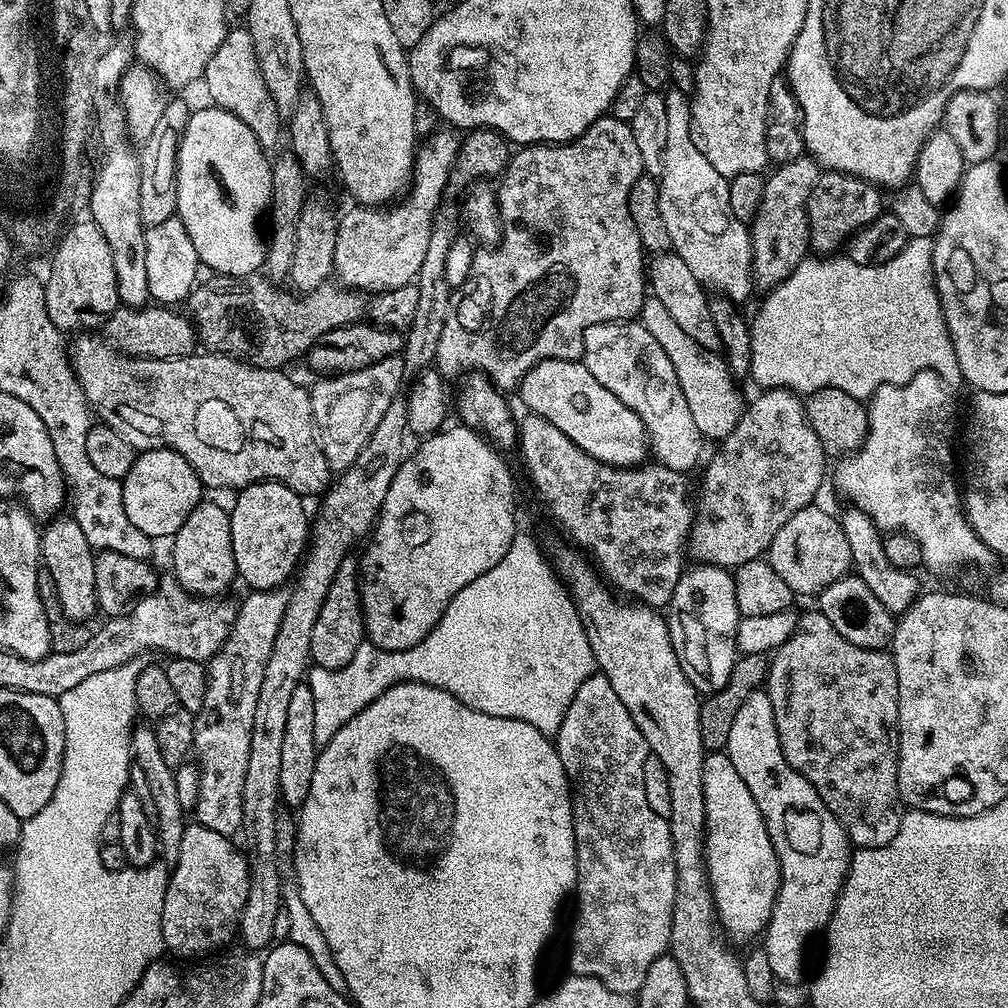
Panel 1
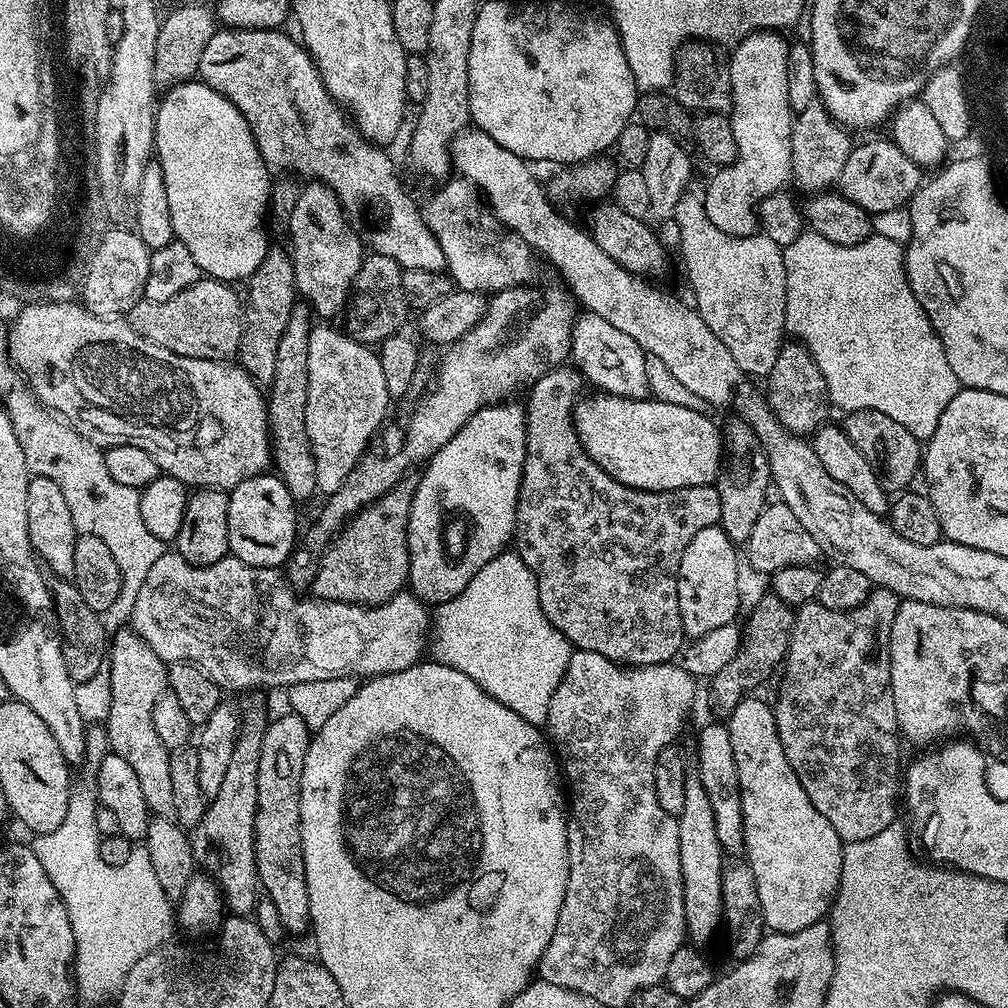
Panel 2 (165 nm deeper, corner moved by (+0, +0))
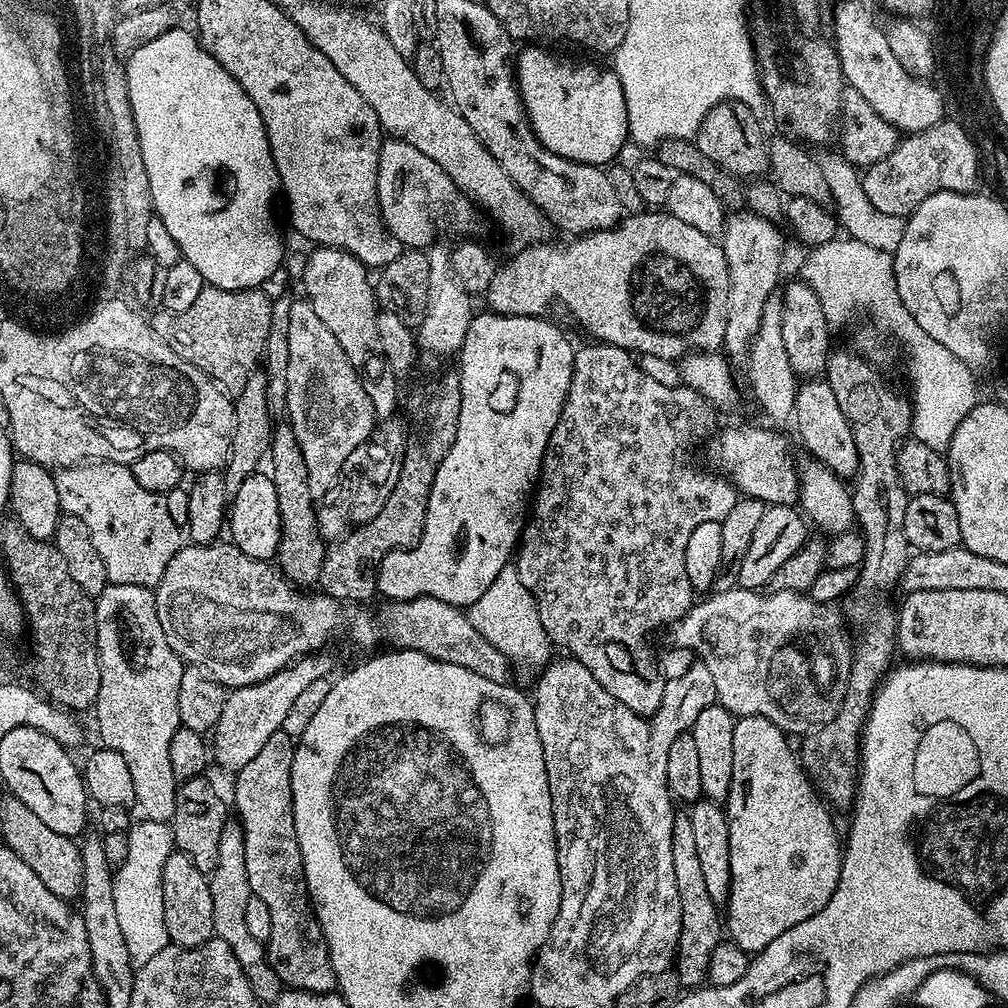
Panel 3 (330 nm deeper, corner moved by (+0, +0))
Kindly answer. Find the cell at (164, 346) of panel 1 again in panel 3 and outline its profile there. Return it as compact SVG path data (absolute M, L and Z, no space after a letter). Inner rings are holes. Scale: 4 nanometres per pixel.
M206 286L186 309L181 312L156 310L160 312L150 316L150 323L158 338L162 338L178 358L186 358L186 362L205 372L223 391L235 394L246 386L246 378L257 371L270 334L273 297L264 291L263 287L222 290Z

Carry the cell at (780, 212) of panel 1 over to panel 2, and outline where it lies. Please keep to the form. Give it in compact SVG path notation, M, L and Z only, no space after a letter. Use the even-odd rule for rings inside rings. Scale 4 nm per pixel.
M817 102L806 106L806 110L795 113L792 121L792 175L800 188L805 188L805 193L815 194L831 189L837 183L842 174L842 166L846 166L846 158L850 158L854 147L853 133L839 124L837 120L825 110L823 103Z

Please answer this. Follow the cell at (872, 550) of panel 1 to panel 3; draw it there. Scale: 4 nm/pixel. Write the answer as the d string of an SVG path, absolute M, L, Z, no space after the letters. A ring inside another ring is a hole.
M808 378L797 387L794 402L795 420L796 432L811 459L825 464L835 476L855 477L858 470L858 446L854 446L850 422L846 422L846 414L842 414L842 406L838 406L838 398L834 398L834 390L830 390L827 379Z

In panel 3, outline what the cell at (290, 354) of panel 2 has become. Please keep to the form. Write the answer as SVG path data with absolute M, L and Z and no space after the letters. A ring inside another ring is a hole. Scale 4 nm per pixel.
M287 422L277 423L273 427L266 457L266 472L274 482L274 495L278 498L280 541L274 557L275 563L291 584L315 585L322 570L326 540L320 535L317 501L310 494L310 482L306 482L306 458L302 458L302 446L298 446L298 438L294 438L292 425Z

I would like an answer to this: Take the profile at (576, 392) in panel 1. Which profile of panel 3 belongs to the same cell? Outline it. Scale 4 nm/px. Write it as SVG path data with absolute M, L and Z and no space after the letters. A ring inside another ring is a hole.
M723 428L711 441L711 467L727 476L741 497L760 500L766 506L795 505L800 499L800 473L797 461L792 461L788 453L787 442L768 428Z

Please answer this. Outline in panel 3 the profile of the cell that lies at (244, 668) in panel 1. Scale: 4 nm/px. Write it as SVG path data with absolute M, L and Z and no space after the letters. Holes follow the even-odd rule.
M229 819L224 825L222 839L218 842L218 858L214 870L208 876L208 885L210 898L214 902L215 939L226 942L226 946L234 950L234 958L238 958L238 966L242 966L242 974L246 982L250 982L257 998L266 1006L275 1005L282 991L280 979L268 965L266 945L258 942L258 938L250 938L250 929L246 927L246 902L250 902L253 894L250 878L246 878L246 846L239 819Z

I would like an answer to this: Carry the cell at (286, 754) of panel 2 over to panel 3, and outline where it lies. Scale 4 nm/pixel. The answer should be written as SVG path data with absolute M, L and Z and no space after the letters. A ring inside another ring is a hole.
M283 730L270 734L261 752L252 761L246 762L240 772L235 773L236 785L232 788L231 803L244 831L246 878L250 878L250 890L254 896L262 898L270 910L270 938L266 945L268 965L274 974L278 974L284 988L330 992L336 988L336 975L330 962L328 943L316 917L316 909L308 897L302 850L294 830L293 747L293 737L287 736Z

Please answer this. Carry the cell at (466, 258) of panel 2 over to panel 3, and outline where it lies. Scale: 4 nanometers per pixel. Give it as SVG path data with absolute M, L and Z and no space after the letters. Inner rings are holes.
M395 138L385 139L380 146L378 202L384 225L408 250L427 249L437 243L439 232L453 232L460 236L456 238L464 238L476 228L473 201L456 187L442 166L426 158L422 150L414 150L414 146Z

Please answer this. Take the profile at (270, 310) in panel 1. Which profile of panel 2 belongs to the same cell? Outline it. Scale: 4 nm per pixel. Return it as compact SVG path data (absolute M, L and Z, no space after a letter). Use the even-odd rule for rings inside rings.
M375 254L365 255L358 270L356 280L352 284L350 299L346 307L348 316L347 335L361 344L378 346L386 338L397 335L400 328L408 320L410 305L406 294L402 290L402 274L404 269L394 258L377 256Z

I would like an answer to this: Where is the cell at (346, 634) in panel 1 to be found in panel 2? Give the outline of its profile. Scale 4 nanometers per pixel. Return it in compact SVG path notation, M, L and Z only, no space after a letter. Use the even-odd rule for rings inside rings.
M415 475L404 476L382 498L356 513L332 538L319 557L311 595L317 600L333 600L347 604L385 604L405 591L410 570L408 523L412 495L416 493Z

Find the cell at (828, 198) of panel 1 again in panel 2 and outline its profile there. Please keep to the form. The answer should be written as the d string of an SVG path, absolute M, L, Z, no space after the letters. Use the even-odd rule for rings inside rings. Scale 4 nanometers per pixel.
M890 138L872 140L869 144L857 143L852 149L850 158L846 158L846 166L842 166L842 174L838 181L838 190L850 202L869 210L885 210L903 208L922 187L922 169Z

